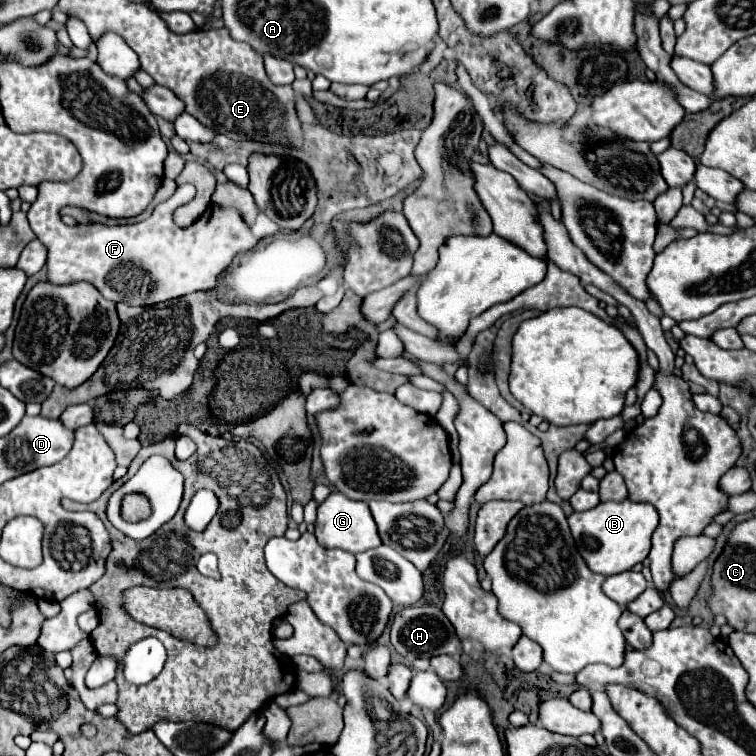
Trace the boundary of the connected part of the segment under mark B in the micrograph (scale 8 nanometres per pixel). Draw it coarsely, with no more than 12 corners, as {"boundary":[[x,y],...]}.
{"boundary":[[605,501],[569,515],[589,569],[641,563],[659,515],[651,503]]}

